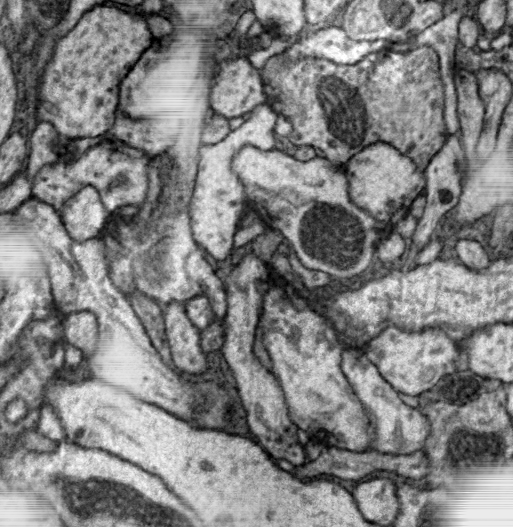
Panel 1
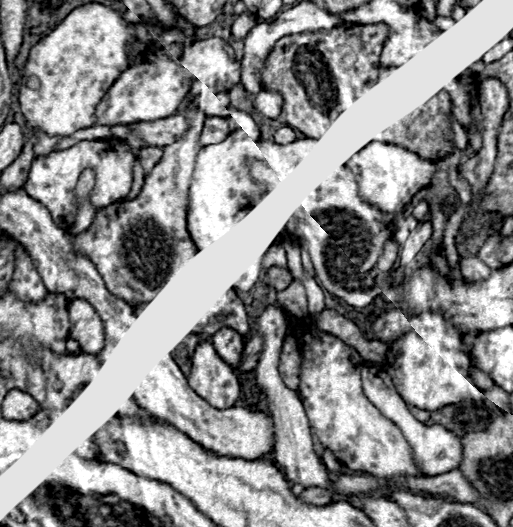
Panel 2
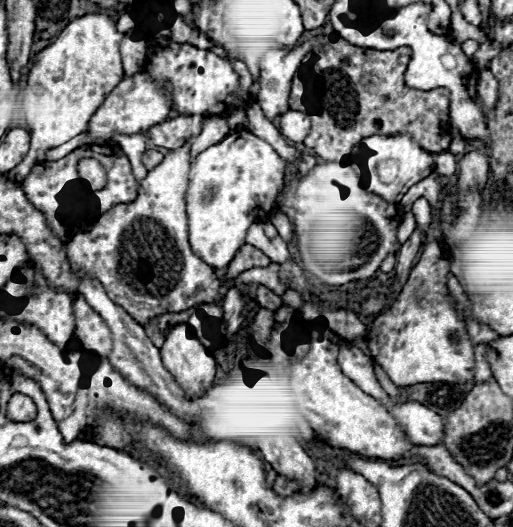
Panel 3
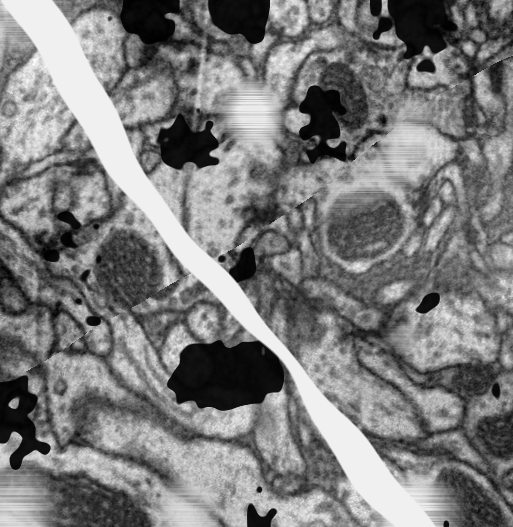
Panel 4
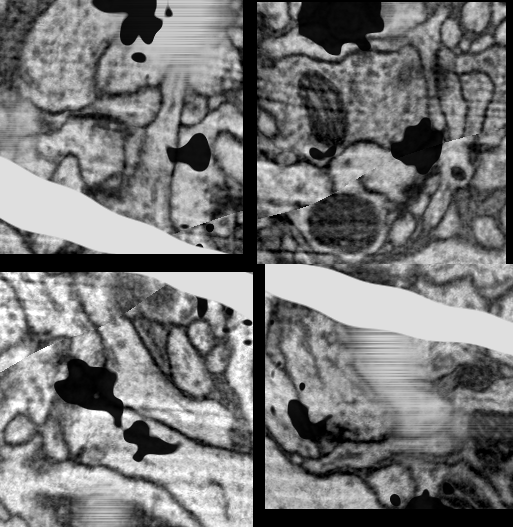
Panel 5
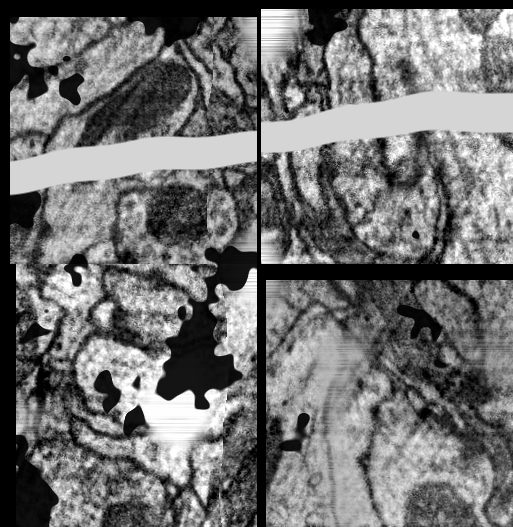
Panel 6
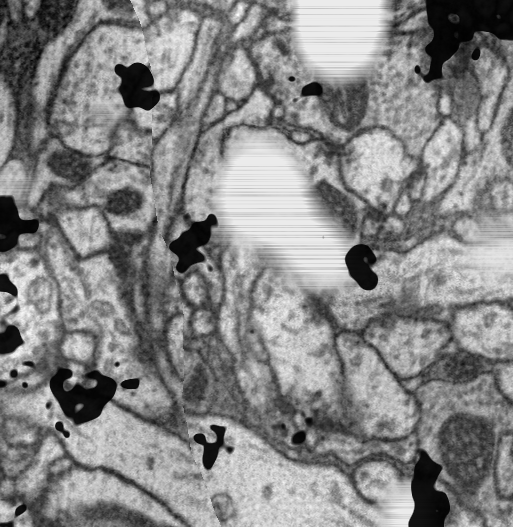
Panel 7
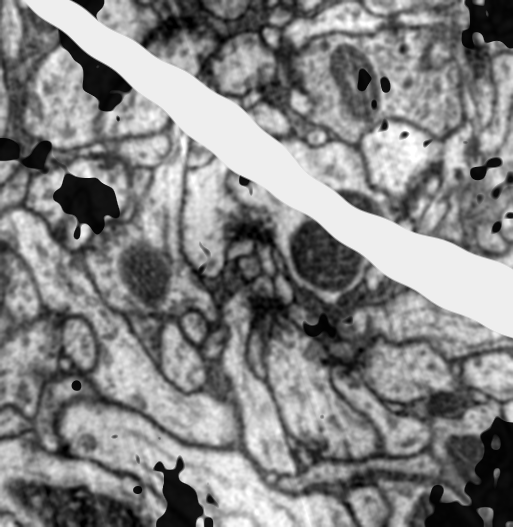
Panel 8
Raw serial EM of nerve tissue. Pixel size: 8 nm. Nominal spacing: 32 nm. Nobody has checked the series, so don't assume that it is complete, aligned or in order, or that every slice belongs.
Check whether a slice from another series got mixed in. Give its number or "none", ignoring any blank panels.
6

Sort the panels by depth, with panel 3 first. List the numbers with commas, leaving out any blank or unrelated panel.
3, 4, 2, 8, 5, 1, 7

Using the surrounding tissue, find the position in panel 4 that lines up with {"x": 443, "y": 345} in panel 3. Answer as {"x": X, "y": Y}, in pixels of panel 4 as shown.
{"x": 470, "y": 327}

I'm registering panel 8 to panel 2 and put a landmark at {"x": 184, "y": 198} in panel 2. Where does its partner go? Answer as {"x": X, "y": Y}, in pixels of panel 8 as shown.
{"x": 175, "y": 221}

